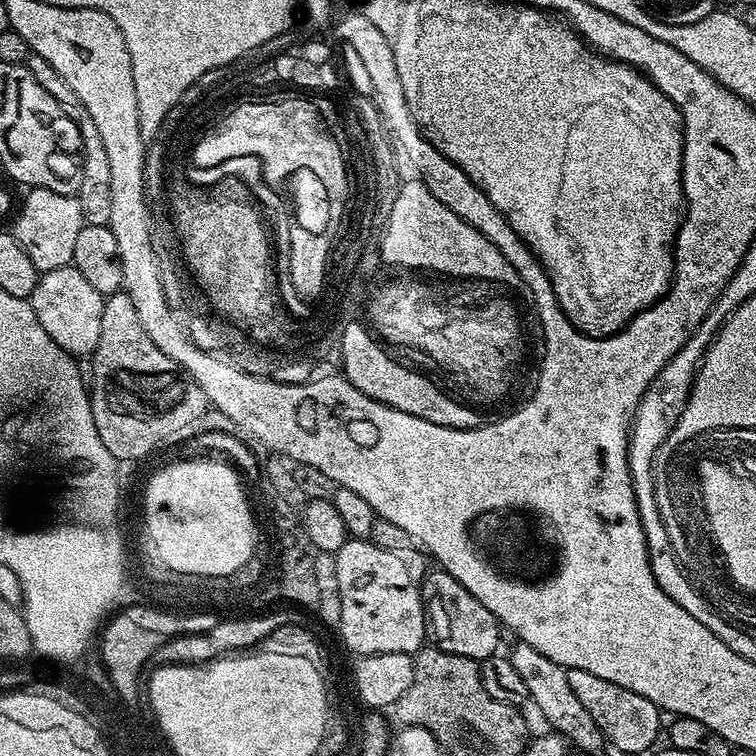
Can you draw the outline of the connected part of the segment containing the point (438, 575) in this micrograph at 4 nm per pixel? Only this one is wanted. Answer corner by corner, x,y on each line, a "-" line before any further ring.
435,570
425,578
424,584
419,585
421,596
424,598
424,614
430,636
434,639
435,647
446,650
450,654
465,656
477,662
483,662
490,656
497,655
501,647
500,634
502,625
458,578
454,578
449,572

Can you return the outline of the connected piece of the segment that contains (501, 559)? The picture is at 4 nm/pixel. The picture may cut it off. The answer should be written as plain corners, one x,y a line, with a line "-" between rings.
506,504
504,514
476,514
464,524
464,536
472,544
472,552
500,576
500,580
520,580
524,588
538,588
554,566
558,544
554,528
544,512
528,508
528,504

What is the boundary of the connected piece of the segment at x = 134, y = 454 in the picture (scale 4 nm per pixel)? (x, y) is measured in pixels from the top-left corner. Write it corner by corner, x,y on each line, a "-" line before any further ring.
121,290
115,292
113,296
107,297
104,302
104,309
102,310
102,334
98,334
98,346
92,351
90,357
90,363
92,363
92,380
90,376
90,395
92,398
92,413
94,414
94,426
98,426
98,438
102,438
102,442
106,445
106,450
110,450
110,454
118,462
124,462
124,460
140,460
143,456
151,454
155,448
163,446
167,440
172,440
179,437
185,432
185,425
196,419
196,416
200,415
203,411
204,399
196,389
195,385
188,384
183,376
180,376
179,369
171,361
165,360
162,355
162,350
154,344
150,335
146,334
146,330
143,329
142,321
138,318
138,313
134,308
134,302
128,297
127,292

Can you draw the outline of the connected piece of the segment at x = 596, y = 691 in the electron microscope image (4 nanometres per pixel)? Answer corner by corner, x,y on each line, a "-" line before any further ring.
581,668
567,669
569,684
578,701
582,702
583,709
590,714
594,722
597,723
598,730
604,735
605,741
609,745
616,747
620,752
644,752
656,740
656,735
661,735
662,724
660,728
660,716
662,710
650,698
642,698
636,690
626,690
626,686
617,686
615,682
606,682
606,678
598,678
598,674
590,674
590,670

